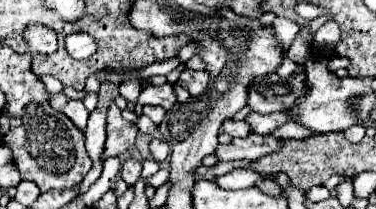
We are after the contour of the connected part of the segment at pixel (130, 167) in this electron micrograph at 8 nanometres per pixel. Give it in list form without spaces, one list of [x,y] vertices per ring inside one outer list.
[[[128,159],[124,165],[122,165],[122,179],[132,187],[138,179],[140,179],[140,173],[142,173],[142,163],[136,161],[136,159]]]

